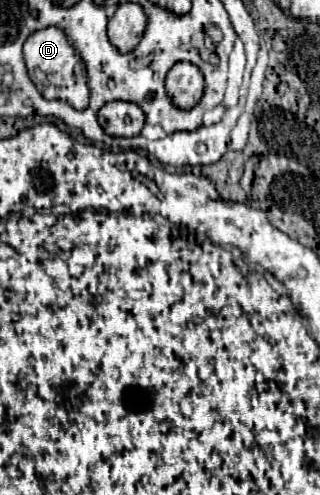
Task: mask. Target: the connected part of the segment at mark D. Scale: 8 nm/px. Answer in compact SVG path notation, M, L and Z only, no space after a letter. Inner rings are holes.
M48 26L44 30L32 32L28 36L28 40L24 42L24 60L26 60L26 68L28 68L28 74L30 74L32 82L42 92L44 98L64 100L70 106L74 106L76 110L84 110L88 106L88 74L86 74L86 66L84 66L84 60L78 54L78 50L70 44L64 30L60 30L56 26ZM40 72L46 76L48 86L42 84L42 80L38 76Z

